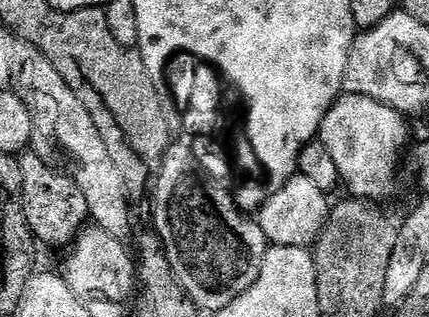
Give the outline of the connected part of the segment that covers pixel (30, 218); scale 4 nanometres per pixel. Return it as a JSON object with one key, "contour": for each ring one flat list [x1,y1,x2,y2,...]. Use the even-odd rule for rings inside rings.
{"contour":[[26,152,18,158,22,173,20,201,22,215,35,239,46,246,69,247,82,233,90,218,90,209,77,181,69,173,57,174,38,154]]}

